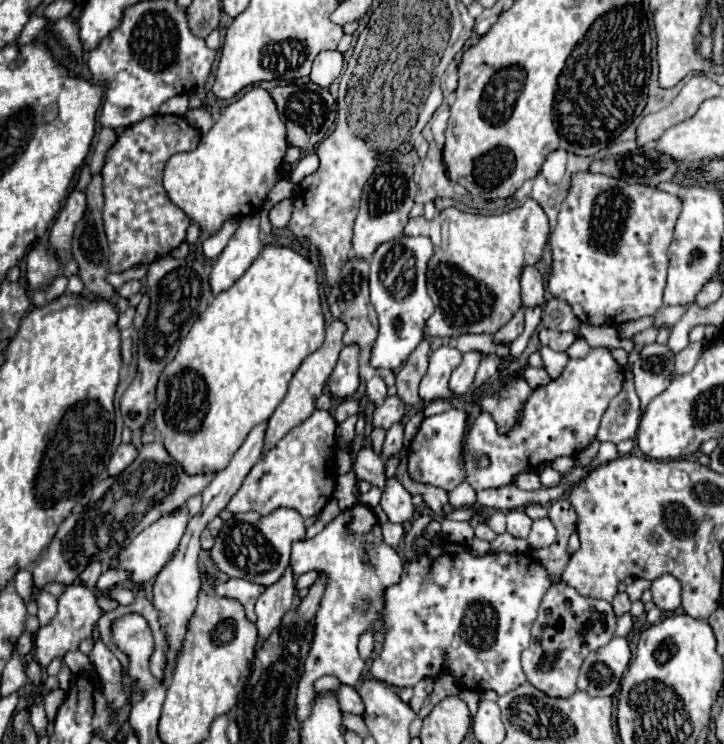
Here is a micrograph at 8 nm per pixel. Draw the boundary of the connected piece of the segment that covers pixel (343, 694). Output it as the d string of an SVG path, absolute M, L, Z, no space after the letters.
M341 686L339 694L337 694L339 706L343 712L351 712L351 714L361 714L365 710L363 700L357 696L357 690L351 686Z

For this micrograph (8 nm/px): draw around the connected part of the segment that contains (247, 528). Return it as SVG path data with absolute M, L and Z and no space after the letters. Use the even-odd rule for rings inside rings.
M277 508L277 512L271 512L269 516L257 516L257 512L233 514L227 518L215 546L211 548L211 558L215 566L231 578L243 578L261 586L271 586L289 566L291 544L303 538L303 516L291 508Z

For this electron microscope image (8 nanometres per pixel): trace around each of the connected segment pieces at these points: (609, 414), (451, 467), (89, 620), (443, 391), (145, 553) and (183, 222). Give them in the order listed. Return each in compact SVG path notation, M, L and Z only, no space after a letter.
M627 372L625 384L619 396L615 396L603 414L599 434L597 438L601 442L613 442L619 444L621 440L635 438L637 426L639 426L641 410L639 410L639 396L633 386L633 374Z
M457 408L445 410L435 416L427 416L409 446L409 476L415 482L439 486L445 490L453 490L459 482L463 482L465 430L467 430L467 414L457 412Z
M73 582L69 586L65 586L63 596L59 598L59 612L57 616L51 620L49 626L39 628L37 632L37 642L35 642L35 658L39 660L39 664L45 668L53 658L65 656L67 652L75 652L79 650L79 644L85 638L93 636L93 626L99 620L99 606L97 606L97 598L95 594L85 588L81 582Z
M441 346L429 356L429 370L421 380L419 386L419 396L425 402L433 402L439 398L451 398L453 394L449 392L449 376L451 372L461 364L463 354L457 348L451 346Z
M181 506L177 512L173 512L169 516L161 516L155 524L151 524L139 536L135 536L127 548L121 550L121 554L117 556L115 568L129 572L129 580L135 586L147 584L149 580L153 580L157 576L157 572L161 572L161 568L165 566L169 556L177 550L177 544L185 532L187 520L189 520L189 510L185 506Z
M149 116L141 124L129 126L115 142L115 146L107 152L107 160L103 166L103 192L105 192L105 208L103 208L103 222L105 222L105 234L109 242L109 270L111 272L125 272L131 266L141 266L141 264L151 264L157 258L167 256L173 252L183 240L185 240L185 230L191 224L185 212L177 208L175 204L169 202L163 190L163 168L165 162L177 154L177 152L187 152L195 150L199 144L201 134L197 128L193 128L183 116Z

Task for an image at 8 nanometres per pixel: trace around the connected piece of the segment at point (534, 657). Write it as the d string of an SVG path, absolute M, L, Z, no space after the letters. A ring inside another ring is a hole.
M553 584L541 600L539 616L533 622L531 644L521 654L527 680L553 698L569 698L575 694L577 672L589 652L605 646L615 632L615 614L609 602L579 596L571 586Z

